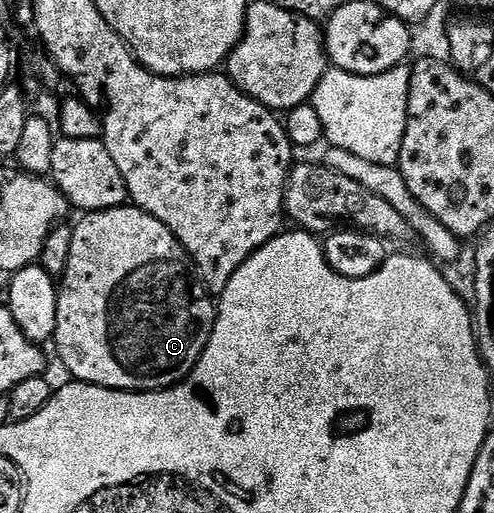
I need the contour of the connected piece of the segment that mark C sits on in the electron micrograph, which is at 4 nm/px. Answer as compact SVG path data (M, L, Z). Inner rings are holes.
M121 207L118 209L103 209L101 213L89 213L81 216L80 222L75 222L70 243L70 259L66 263L66 271L58 281L58 296L56 299L56 336L54 346L60 361L73 374L75 380L85 381L88 385L101 385L107 389L127 389L129 391L155 391L170 389L185 381L194 371L198 359L204 354L212 329L216 325L217 302L213 294L204 288L204 282L193 272L194 265L184 250L180 240L175 237L164 224L154 215L144 209Z

